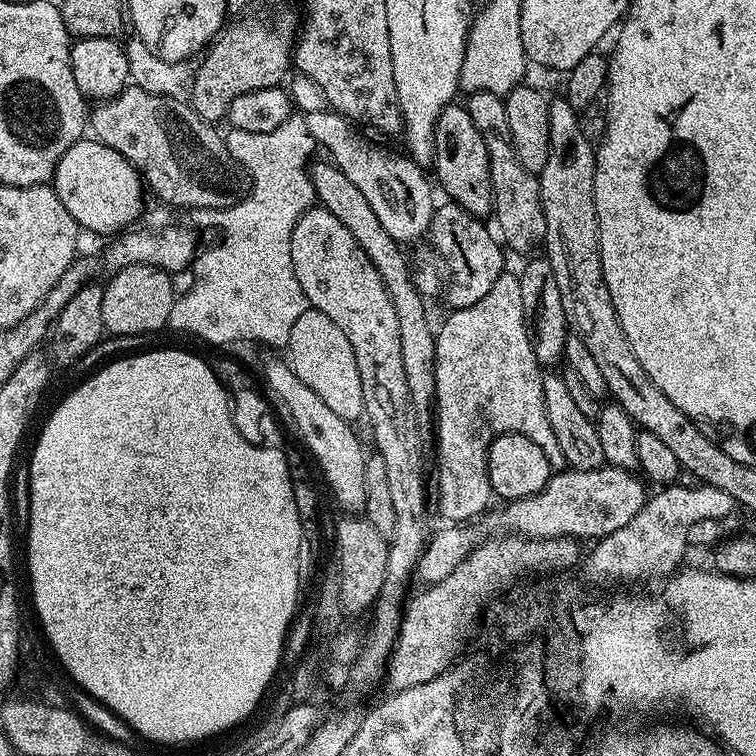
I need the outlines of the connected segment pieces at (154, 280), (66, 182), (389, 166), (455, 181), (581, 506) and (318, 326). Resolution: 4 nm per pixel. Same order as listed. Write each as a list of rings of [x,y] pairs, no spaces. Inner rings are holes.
[[[131,264],[113,273],[104,284],[102,322],[109,335],[134,336],[164,328],[176,297],[173,277],[148,264]]]
[[[81,138],[70,146],[70,150],[66,150],[66,154],[62,154],[50,184],[58,198],[62,198],[62,206],[70,210],[85,233],[119,233],[135,225],[132,223],[144,208],[146,188],[135,166],[122,158],[118,150],[110,150],[110,146],[95,138]]]
[[[329,108],[322,110],[307,111],[304,114],[306,125],[312,134],[314,140],[323,148],[329,150],[331,161],[336,168],[342,170],[346,178],[354,183],[366,197],[366,202],[373,207],[374,214],[386,232],[392,238],[401,244],[407,244],[421,238],[427,233],[429,223],[432,221],[432,216],[435,212],[436,198],[432,194],[432,188],[426,178],[427,173],[420,165],[414,163],[405,153],[398,153],[378,144],[373,144],[364,135],[357,132],[357,128],[347,117],[344,117],[339,112],[333,112]]]
[[[463,103],[447,104],[438,114],[436,123],[436,158],[434,173],[440,179],[449,201],[462,206],[471,216],[488,218],[493,215],[492,183],[490,182],[490,154],[486,154],[484,135],[474,126]]]
[[[605,466],[594,470],[573,468],[557,471],[546,482],[546,486],[542,486],[542,490],[538,490],[538,494],[501,503],[499,505],[501,508],[493,507],[467,526],[452,522],[444,526],[448,528],[440,528],[437,532],[435,529],[428,537],[428,544],[424,547],[424,553],[420,555],[420,561],[414,573],[415,579],[417,581],[421,580],[421,585],[424,586],[442,582],[444,578],[449,577],[457,569],[458,562],[465,560],[476,549],[476,545],[481,540],[486,540],[489,536],[497,534],[519,534],[530,536],[534,540],[545,540],[555,536],[571,536],[581,542],[600,540],[606,534],[614,534],[614,530],[622,530],[622,526],[626,526],[626,522],[630,522],[630,518],[634,518],[634,514],[638,514],[638,510],[642,510],[646,499],[644,487],[646,487],[645,481],[635,471],[627,468]]]
[[[309,307],[294,322],[286,345],[286,358],[298,378],[318,394],[318,398],[343,420],[356,422],[364,413],[362,380],[358,373],[354,348],[340,326],[335,325],[326,314]]]

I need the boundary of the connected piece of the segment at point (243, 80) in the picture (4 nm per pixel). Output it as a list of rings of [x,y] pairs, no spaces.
[[[290,9],[276,10],[269,16],[245,15],[227,25],[220,35],[212,41],[210,47],[203,53],[200,65],[196,68],[196,77],[192,80],[192,97],[190,103],[194,111],[209,122],[220,122],[228,115],[228,107],[238,94],[246,94],[250,90],[274,88],[281,83],[280,79],[287,74],[294,60],[294,45],[298,39],[298,16]]]

